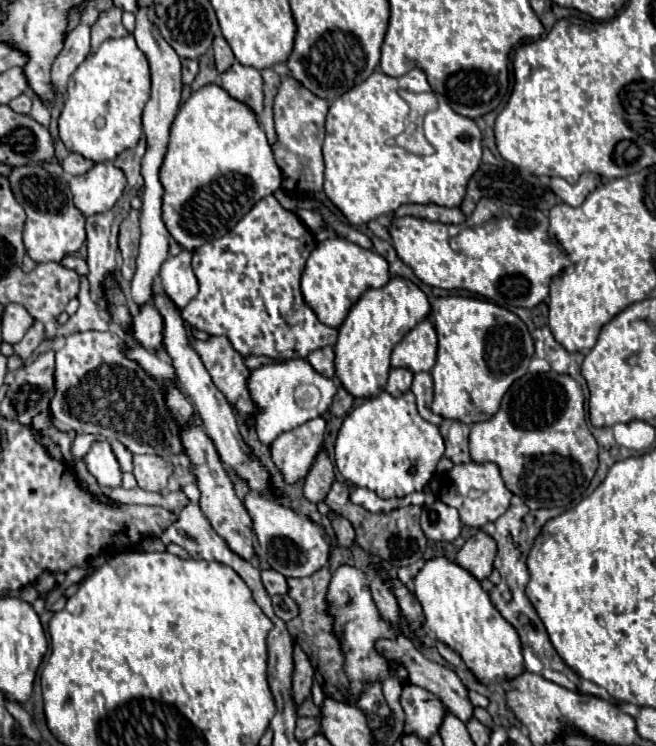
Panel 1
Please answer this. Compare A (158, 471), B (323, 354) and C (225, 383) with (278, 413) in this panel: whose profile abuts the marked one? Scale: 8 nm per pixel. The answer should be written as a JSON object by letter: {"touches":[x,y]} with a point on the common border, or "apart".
{"A":"apart","B":{"touches":[318,371]},"C":{"touches":[250,396]}}

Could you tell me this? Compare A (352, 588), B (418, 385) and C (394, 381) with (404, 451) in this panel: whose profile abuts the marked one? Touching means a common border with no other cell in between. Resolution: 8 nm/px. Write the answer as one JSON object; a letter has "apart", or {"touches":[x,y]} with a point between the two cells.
{"A":"apart","B":{"touches":[419,412]},"C":{"touches":[394,395]}}

